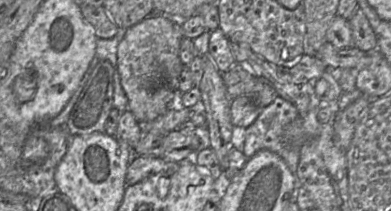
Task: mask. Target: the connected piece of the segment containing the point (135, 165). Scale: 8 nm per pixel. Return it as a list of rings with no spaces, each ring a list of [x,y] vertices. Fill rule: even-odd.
[[[134,152],[134,159],[127,167],[125,182],[126,186],[134,185],[136,183],[142,182],[148,178],[159,176],[161,177],[171,177],[179,169],[179,163],[176,162],[166,162],[162,158],[146,158],[136,156]]]

